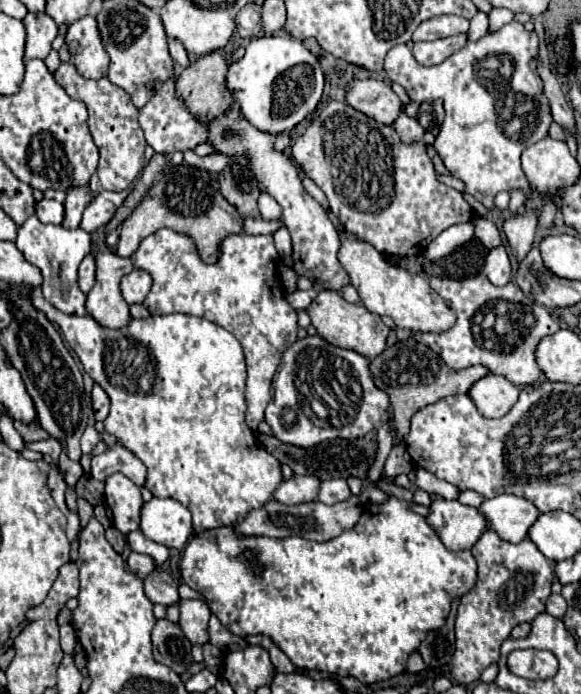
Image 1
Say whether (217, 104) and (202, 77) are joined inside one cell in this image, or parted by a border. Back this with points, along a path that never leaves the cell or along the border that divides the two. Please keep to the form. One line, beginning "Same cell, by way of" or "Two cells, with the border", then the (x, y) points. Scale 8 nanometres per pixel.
Same cell, by way of (206, 92)

